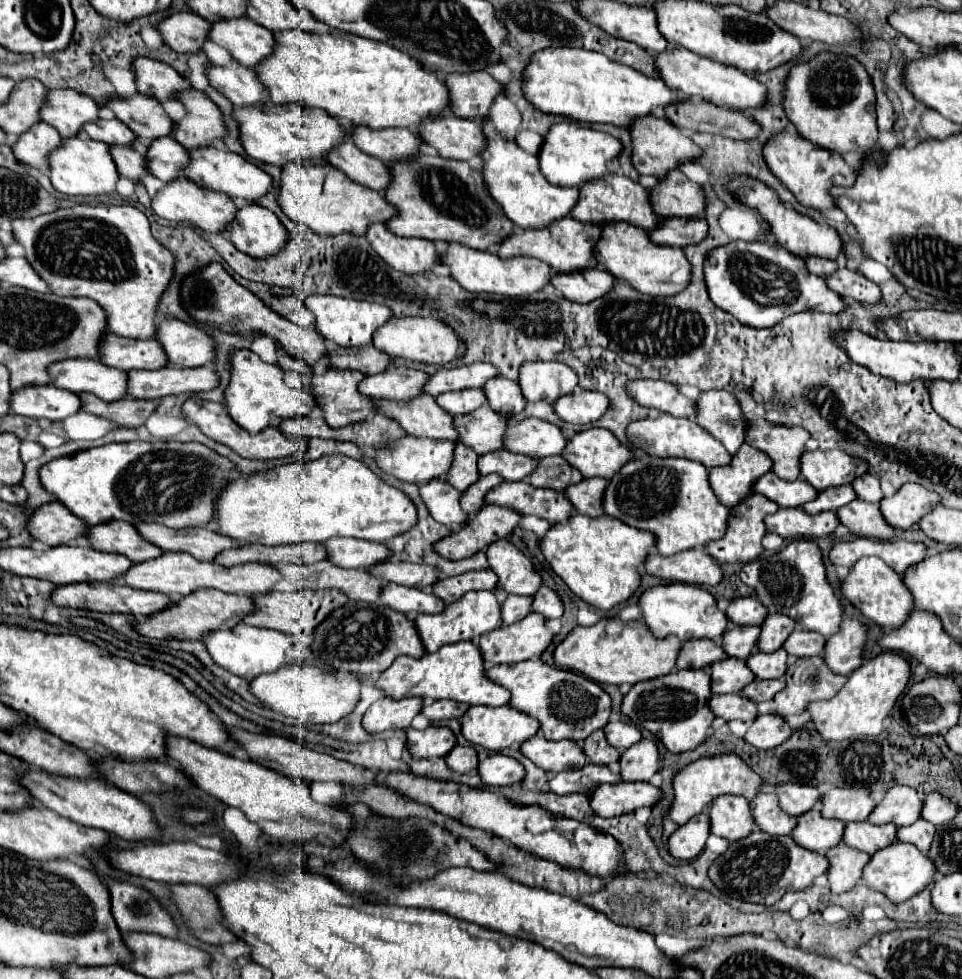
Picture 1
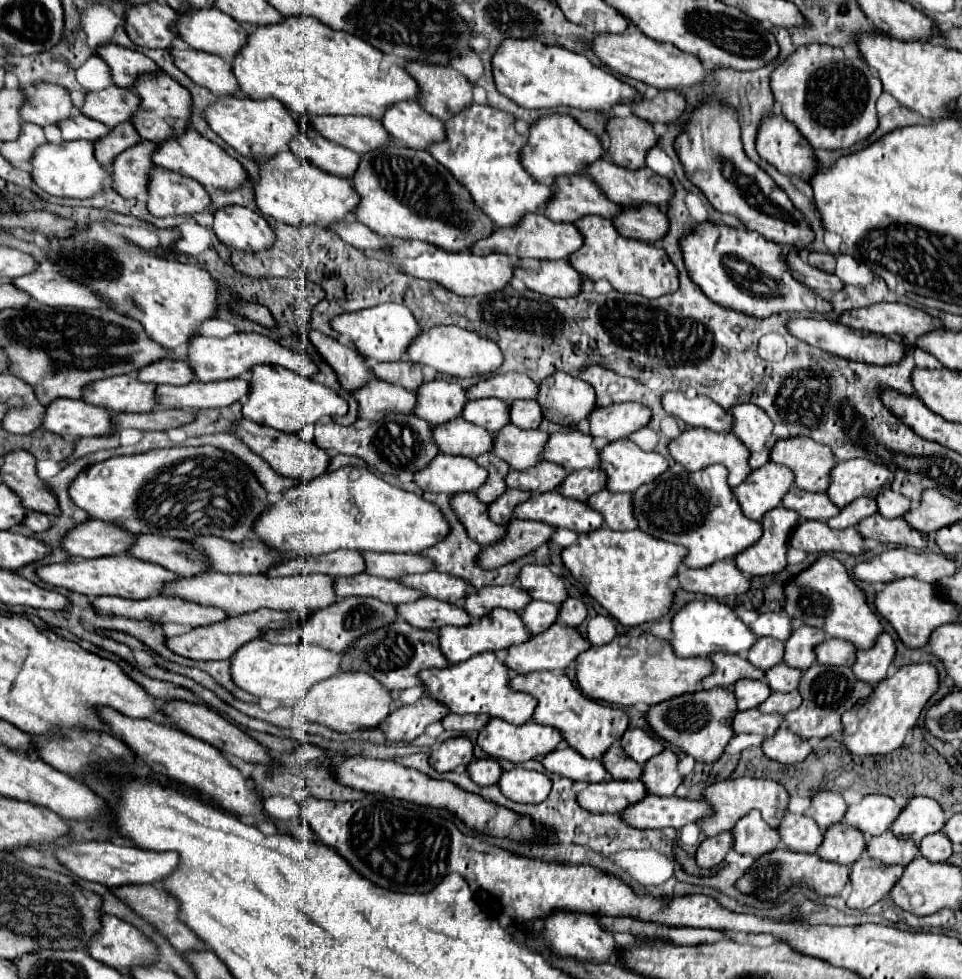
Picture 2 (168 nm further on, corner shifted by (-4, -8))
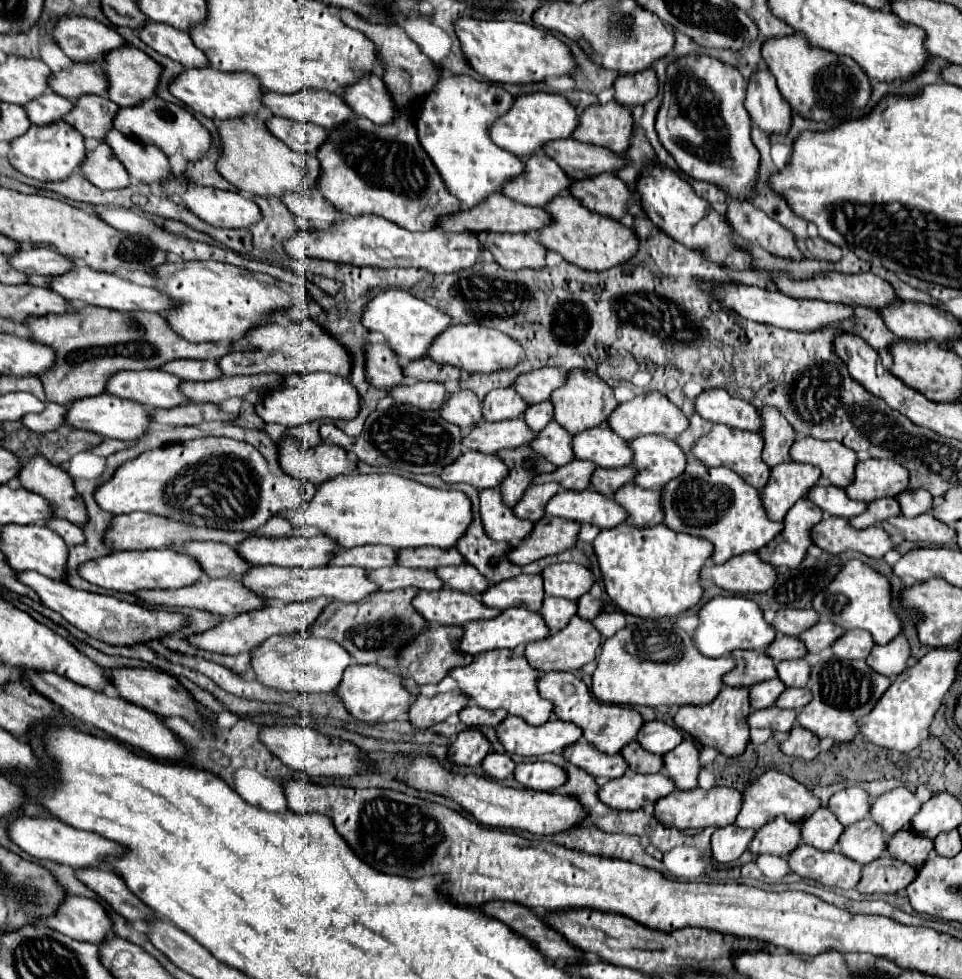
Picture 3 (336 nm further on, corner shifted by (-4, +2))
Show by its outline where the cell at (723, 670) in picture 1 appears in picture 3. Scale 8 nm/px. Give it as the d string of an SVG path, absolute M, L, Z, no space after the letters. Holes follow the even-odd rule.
M768 679L766 683L754 683L750 687L750 707L752 709L764 709L772 707L776 697L786 689L786 685L780 679Z

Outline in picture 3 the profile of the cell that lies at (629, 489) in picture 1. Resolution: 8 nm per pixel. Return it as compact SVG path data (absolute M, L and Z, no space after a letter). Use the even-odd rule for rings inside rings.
M708 467L706 473L698 477L682 473L676 479L668 481L660 493L664 525L678 533L708 539L714 545L714 551L710 555L712 563L726 563L734 555L758 551L784 527L782 523L774 523L764 515L758 489L744 483L728 467Z

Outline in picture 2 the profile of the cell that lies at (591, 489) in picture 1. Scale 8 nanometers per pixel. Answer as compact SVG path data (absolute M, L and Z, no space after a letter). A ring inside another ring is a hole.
M602 491L588 499L588 505L602 513L606 525L614 531L632 531L638 529L636 517L632 517L632 495L630 493L612 493Z

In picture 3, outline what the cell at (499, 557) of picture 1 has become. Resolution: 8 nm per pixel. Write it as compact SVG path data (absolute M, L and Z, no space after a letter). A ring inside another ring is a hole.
M554 563L544 567L540 575L544 579L546 595L556 595L572 601L590 591L594 583L592 573L578 563Z

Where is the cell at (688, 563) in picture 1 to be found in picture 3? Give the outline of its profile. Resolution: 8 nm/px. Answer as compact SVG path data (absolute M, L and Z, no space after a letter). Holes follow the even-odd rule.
M744 553L722 565L712 565L710 579L720 589L732 593L762 593L774 585L776 571L772 565L760 561L756 553Z

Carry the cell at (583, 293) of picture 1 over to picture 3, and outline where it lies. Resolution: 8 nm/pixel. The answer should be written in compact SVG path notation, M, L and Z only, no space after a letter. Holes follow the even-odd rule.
M482 233L482 243L494 261L510 271L532 269L540 271L546 267L548 249L534 235L492 235Z

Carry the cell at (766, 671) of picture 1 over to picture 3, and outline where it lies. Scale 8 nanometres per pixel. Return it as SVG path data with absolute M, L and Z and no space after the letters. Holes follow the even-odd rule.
M804 657L792 659L792 661L778 661L776 671L778 671L778 679L786 687L806 687L808 675L810 675L810 665Z

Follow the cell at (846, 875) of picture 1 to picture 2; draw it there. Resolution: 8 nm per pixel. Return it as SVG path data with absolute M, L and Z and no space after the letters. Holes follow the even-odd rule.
M864 855L860 861L852 865L850 875L850 895L846 899L850 909L868 909L870 905L878 903L892 891L892 885L900 881L904 867L894 865L886 867L880 861L870 859Z

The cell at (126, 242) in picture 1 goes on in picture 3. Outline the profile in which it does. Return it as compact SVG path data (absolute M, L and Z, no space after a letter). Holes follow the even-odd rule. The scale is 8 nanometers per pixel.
M168 261L154 267L150 275L158 281L158 291L172 299L172 309L164 313L164 319L174 333L192 343L238 341L260 317L290 305L306 307L310 301L304 289L290 287L264 273L252 273L218 261Z

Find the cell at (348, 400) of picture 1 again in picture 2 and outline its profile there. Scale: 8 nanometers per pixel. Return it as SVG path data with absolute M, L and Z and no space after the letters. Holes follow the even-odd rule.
M380 379L370 381L366 387L358 389L354 397L360 403L360 419L380 421L388 413L412 413L416 407L416 393L404 387L384 383Z

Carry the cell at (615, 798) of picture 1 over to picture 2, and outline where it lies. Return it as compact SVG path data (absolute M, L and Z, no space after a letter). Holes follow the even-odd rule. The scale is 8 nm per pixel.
M648 795L638 805L630 805L622 817L628 825L636 829L682 829L688 823L696 823L712 815L712 807L700 799L680 799L680 797L658 797Z

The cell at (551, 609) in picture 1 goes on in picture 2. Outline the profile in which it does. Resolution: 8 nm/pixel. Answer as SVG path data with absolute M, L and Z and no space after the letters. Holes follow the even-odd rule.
M568 599L560 605L558 621L564 623L564 625L570 625L570 627L580 627L584 623L586 615L588 615L588 607L582 601Z

